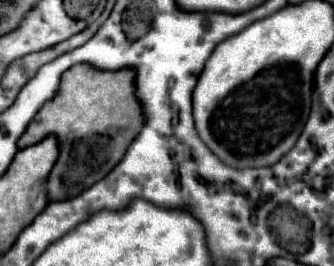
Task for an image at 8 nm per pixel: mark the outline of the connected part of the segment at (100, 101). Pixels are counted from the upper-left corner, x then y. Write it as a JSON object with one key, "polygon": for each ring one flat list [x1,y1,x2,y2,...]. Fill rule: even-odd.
{"polygon":[[77,64,63,74,59,94,33,118,27,132,19,140,19,148,37,144,49,134,59,138,61,154,49,174,47,192,49,200,65,200,105,178,121,162,129,144,143,126,145,114,135,96,135,70,99,70,91,64]]}

